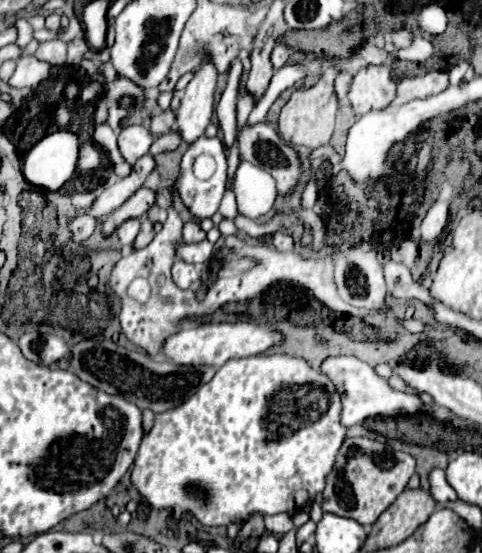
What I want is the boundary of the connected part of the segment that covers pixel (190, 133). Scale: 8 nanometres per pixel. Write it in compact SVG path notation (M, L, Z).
M206 61L200 69L196 69L196 75L188 83L180 107L176 111L176 125L184 143L190 145L204 135L214 111L214 89L216 67Z

